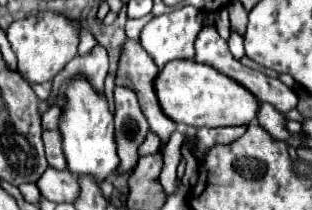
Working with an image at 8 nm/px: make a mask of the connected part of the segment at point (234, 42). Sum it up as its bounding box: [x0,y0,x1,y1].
[228,32,244,56]

